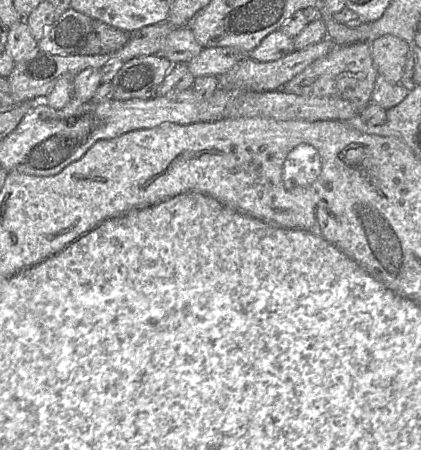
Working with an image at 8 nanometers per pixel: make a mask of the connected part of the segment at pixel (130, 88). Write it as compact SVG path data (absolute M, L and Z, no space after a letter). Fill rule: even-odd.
M146 55L131 59L111 80L113 99L149 99L156 92L173 63L160 55Z

